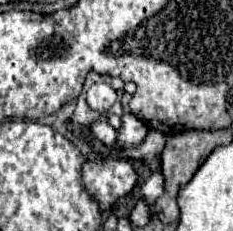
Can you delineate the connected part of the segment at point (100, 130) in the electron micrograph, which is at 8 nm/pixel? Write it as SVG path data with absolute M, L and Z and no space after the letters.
M104 120L92 122L92 124L90 124L90 130L92 130L92 134L94 134L98 140L102 140L104 144L110 144L110 142L116 140L116 130L114 130L110 124L106 124Z

